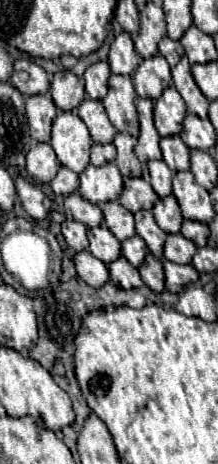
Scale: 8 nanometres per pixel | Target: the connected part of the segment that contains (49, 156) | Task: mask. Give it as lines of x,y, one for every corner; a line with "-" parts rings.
37,143
27,153
27,173
35,183
51,183
59,171
59,161
49,143

